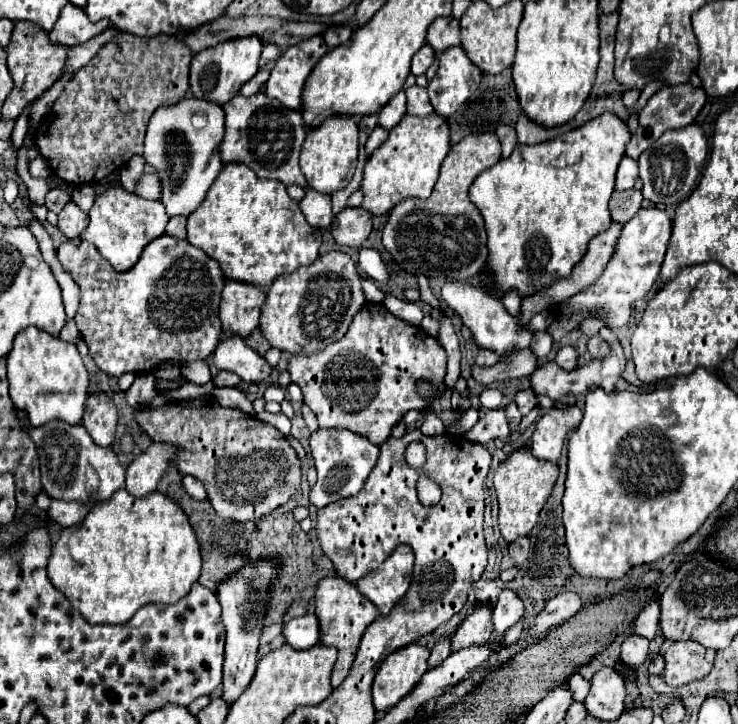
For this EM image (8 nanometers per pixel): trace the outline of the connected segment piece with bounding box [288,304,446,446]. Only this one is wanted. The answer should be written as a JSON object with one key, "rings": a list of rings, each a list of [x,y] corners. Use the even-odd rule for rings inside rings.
{"rings":[[[364,304],[340,342],[328,344],[314,356],[292,356],[288,372],[302,388],[304,404],[316,414],[320,428],[352,430],[380,446],[408,410],[422,412],[430,406],[418,392],[418,380],[434,384],[438,398],[444,394],[446,352],[436,338],[428,340],[420,328],[396,320],[382,304]]]}

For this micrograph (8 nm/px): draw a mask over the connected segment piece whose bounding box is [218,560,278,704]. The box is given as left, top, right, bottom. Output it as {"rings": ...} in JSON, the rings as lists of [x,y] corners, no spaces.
{"rings":[[[258,562],[254,566],[246,566],[234,578],[220,584],[218,600],[222,606],[222,622],[226,626],[226,654],[224,654],[224,682],[222,682],[222,700],[226,704],[234,704],[238,696],[248,688],[256,670],[256,652],[258,638],[262,630],[262,618],[266,612],[266,598],[270,580],[276,576],[276,566],[272,562]]]}

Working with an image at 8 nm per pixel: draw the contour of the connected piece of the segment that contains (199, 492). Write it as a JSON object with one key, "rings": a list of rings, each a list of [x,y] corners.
{"rings":[[[184,476],[184,488],[186,488],[186,492],[192,496],[192,498],[196,498],[196,500],[206,500],[206,488],[204,488],[204,484],[198,480],[198,478],[194,478],[194,476]]]}

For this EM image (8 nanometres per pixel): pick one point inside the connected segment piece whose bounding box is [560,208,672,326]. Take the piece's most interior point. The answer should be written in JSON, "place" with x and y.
{"place":[635,267]}

